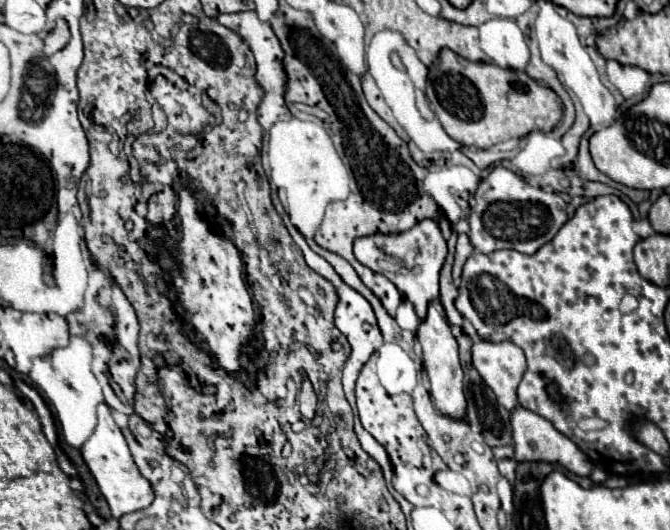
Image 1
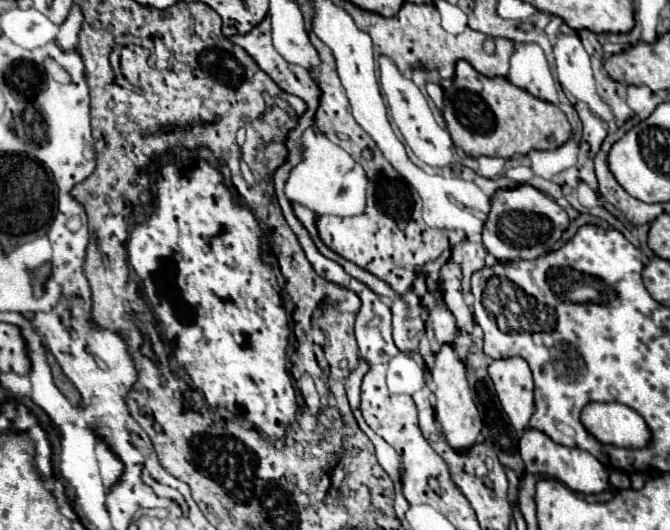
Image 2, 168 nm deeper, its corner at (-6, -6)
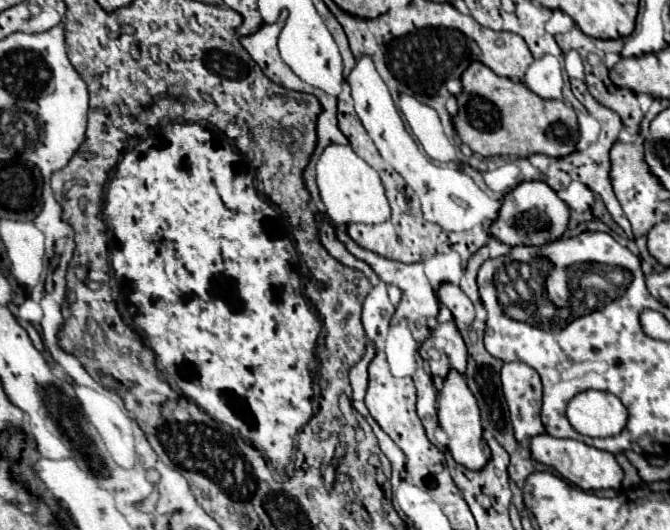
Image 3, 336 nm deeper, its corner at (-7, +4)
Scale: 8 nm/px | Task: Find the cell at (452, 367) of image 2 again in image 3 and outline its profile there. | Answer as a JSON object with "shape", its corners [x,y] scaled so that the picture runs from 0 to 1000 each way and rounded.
{"shape":[[[678,694],[669,698],[669,709],[663,713],[660,736],[654,740],[654,792],[660,811],[669,819],[669,849],[675,853],[678,868],[693,875],[696,883],[719,883],[728,872],[731,845],[725,830],[719,826],[719,792],[716,792],[716,770],[707,751],[707,743],[699,736],[690,706]]]}

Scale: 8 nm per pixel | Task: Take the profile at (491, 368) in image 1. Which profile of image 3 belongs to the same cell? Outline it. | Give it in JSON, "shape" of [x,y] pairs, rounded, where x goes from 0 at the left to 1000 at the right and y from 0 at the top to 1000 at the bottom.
{"shape":[[[752,683],[746,717],[770,830],[785,838],[794,823],[812,819],[812,804],[806,796],[809,721],[803,702],[782,683]]]}

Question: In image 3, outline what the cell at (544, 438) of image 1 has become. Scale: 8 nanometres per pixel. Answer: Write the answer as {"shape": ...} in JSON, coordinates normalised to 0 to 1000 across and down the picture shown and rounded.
{"shape":[[[803,819],[791,830],[791,857],[794,857],[794,868],[809,872],[815,879],[824,879],[848,909],[860,913],[869,925],[896,925],[896,921],[922,925],[928,898],[931,898],[928,883],[922,879],[919,864],[910,853],[884,845],[884,842],[863,834],[863,830],[836,830],[836,826],[827,826],[821,819]]]}

